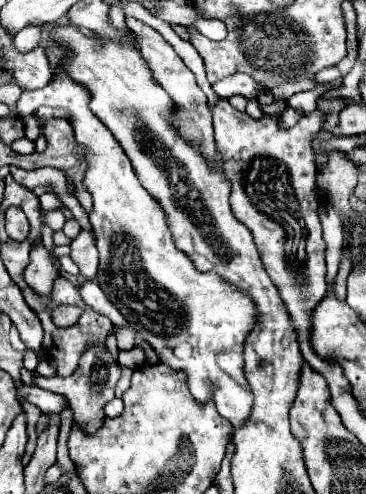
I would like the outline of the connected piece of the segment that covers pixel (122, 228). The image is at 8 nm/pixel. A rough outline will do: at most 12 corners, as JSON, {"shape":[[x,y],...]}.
{"shape":[[58,71],[16,111],[70,111],[98,285],[234,427],[254,301],[174,245],[88,91]]}

